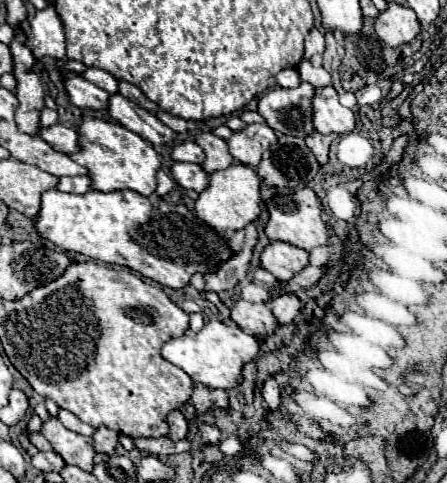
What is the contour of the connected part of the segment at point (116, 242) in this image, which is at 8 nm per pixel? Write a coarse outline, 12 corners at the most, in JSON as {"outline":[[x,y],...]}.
{"outline":[[132,190],[42,194],[66,252],[174,290],[234,256],[184,204]]}

